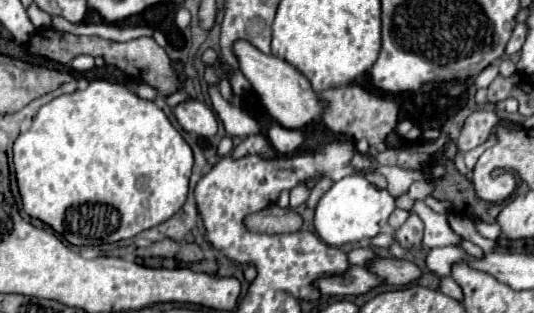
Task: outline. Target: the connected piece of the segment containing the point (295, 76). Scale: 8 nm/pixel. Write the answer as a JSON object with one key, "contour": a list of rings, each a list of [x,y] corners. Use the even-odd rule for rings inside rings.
{"contour":[[[237,41],[233,45],[233,51],[239,57],[241,73],[249,79],[249,83],[253,85],[261,103],[265,105],[265,109],[269,111],[269,115],[275,121],[279,121],[287,129],[303,129],[321,119],[321,99],[313,91],[311,83],[307,81],[307,77],[301,71],[297,71],[287,61],[277,59],[275,55],[261,53],[247,41]]]}

